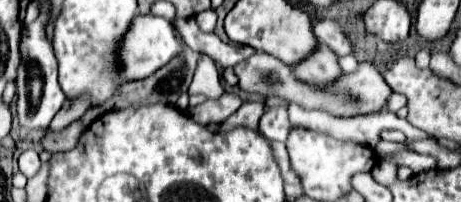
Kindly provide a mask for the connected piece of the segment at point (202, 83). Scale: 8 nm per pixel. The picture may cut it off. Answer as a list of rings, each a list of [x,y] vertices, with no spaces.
[[[203,55],[199,59],[199,65],[197,65],[197,71],[195,71],[195,79],[191,83],[191,87],[188,88],[187,93],[189,95],[195,95],[195,93],[201,93],[209,99],[217,99],[225,93],[223,85],[221,85],[221,79],[219,79],[219,71],[215,67],[215,61],[207,55]]]

